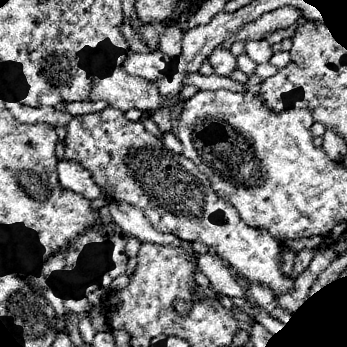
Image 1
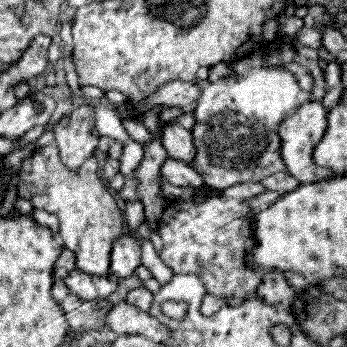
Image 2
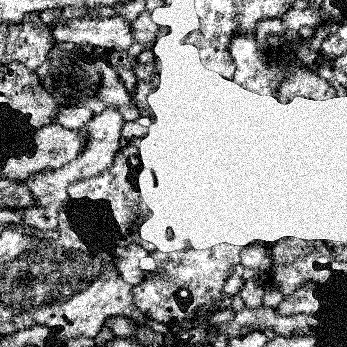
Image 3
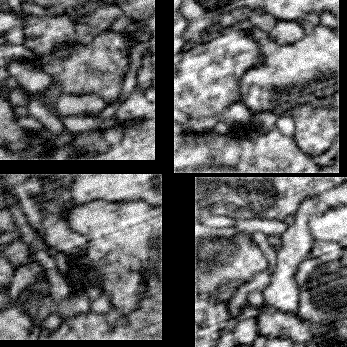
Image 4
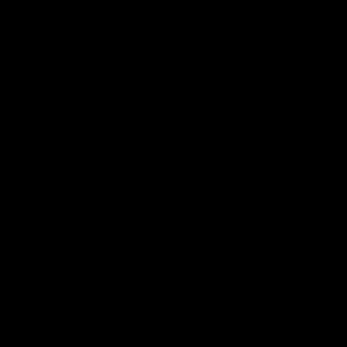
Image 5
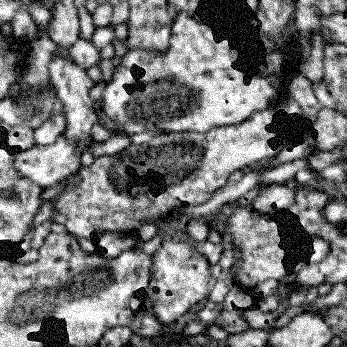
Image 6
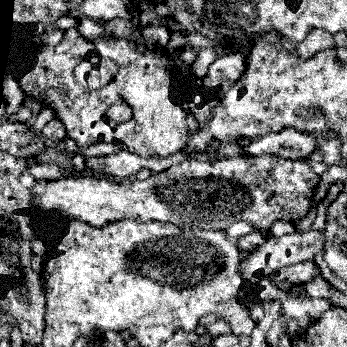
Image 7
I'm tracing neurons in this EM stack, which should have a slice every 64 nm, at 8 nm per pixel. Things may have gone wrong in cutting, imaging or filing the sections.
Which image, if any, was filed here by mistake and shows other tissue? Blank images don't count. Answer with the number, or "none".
2

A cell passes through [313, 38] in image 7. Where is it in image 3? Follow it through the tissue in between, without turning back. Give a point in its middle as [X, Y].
[123, 329]

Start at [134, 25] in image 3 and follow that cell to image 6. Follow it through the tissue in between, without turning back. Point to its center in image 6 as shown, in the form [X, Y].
[103, 37]

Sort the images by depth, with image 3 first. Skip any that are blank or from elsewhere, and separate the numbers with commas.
3, 4, 6, 1, 7

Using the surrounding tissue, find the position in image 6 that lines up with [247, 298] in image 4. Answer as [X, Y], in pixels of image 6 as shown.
[104, 71]

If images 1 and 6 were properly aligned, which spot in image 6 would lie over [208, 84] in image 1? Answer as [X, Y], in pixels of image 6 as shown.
[104, 78]

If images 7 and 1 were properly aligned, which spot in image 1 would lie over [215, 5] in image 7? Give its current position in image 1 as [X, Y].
[39, 327]

